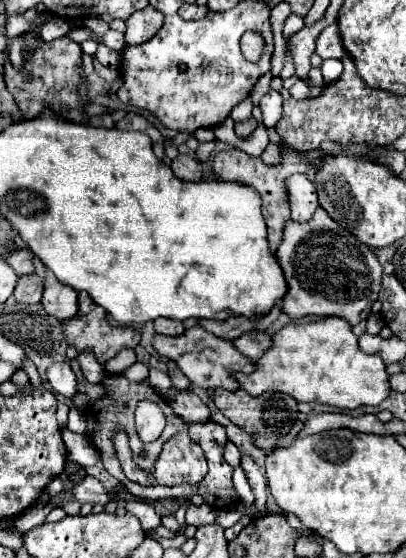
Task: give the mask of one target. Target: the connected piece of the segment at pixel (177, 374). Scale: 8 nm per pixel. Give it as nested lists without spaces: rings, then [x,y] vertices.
[[[169,364],[169,376],[171,376],[171,382],[175,388],[181,388],[181,390],[187,390],[189,388],[189,380],[185,378],[185,374],[179,370],[179,366],[175,364]]]

